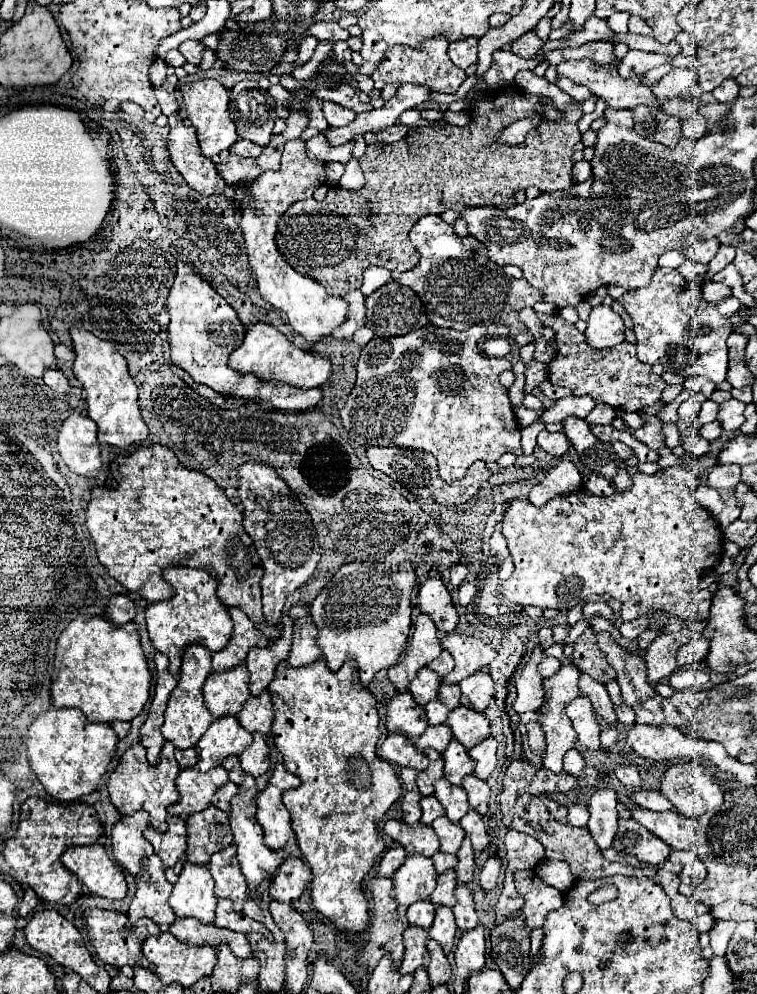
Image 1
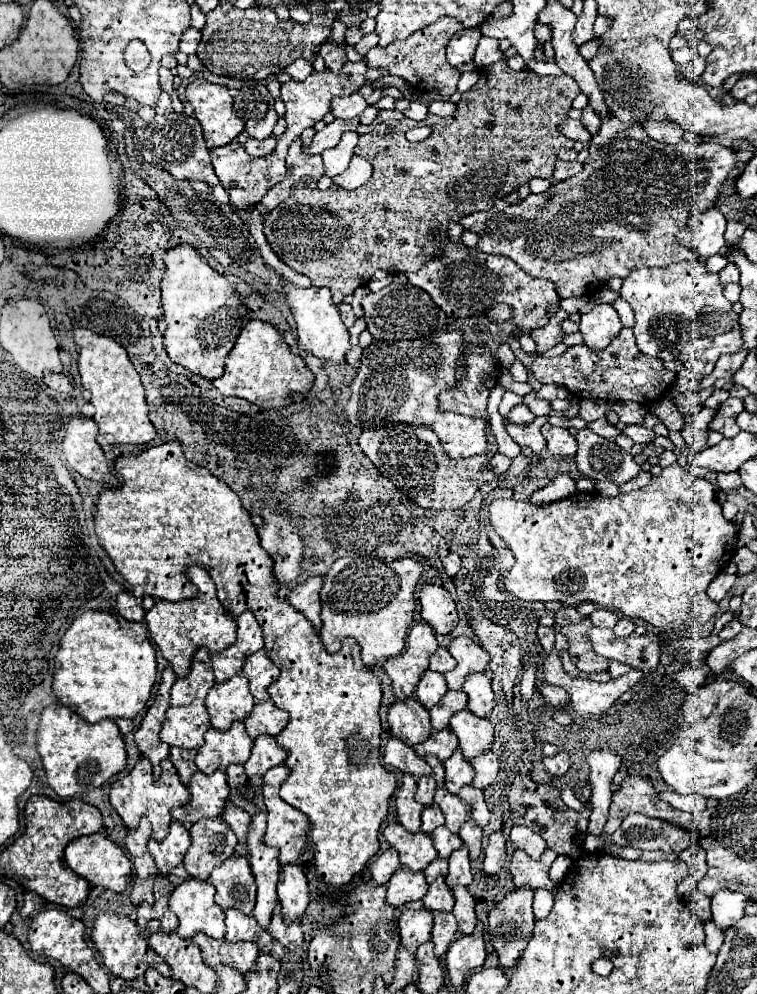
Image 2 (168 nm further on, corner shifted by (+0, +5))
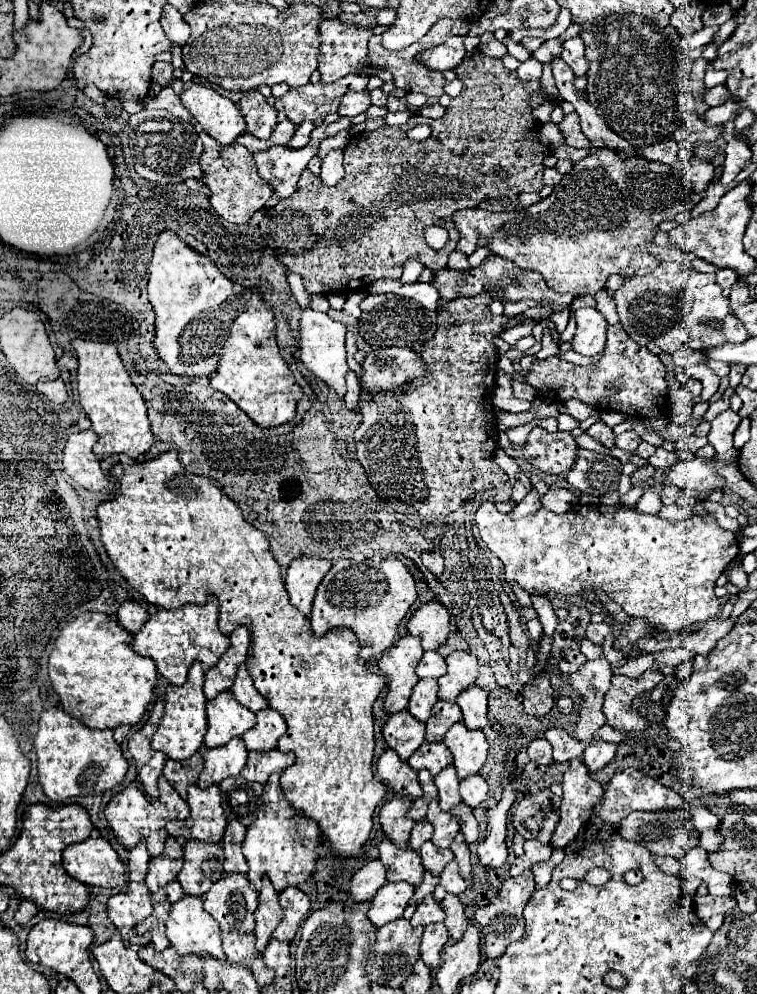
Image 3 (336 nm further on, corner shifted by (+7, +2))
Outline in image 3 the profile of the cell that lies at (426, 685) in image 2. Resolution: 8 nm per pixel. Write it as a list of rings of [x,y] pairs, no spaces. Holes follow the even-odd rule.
[[[420,679],[416,683],[416,687],[412,689],[412,697],[410,697],[410,705],[408,711],[418,719],[418,721],[428,721],[430,711],[434,707],[434,703],[438,701],[438,683],[436,679]]]

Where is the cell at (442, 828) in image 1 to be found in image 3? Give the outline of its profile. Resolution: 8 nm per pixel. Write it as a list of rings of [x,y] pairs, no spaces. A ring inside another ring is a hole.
[[[432,841],[424,843],[420,849],[420,857],[422,857],[422,865],[428,873],[432,875],[440,875],[442,869],[454,859],[450,849],[436,849]]]

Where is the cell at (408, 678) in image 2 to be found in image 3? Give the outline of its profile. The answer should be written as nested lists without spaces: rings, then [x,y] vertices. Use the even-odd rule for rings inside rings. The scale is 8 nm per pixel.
[[[408,635],[390,647],[378,661],[380,671],[388,677],[388,695],[384,699],[386,713],[398,713],[408,707],[410,691],[420,679],[414,673],[414,667],[422,653],[424,649],[420,647],[420,639]]]

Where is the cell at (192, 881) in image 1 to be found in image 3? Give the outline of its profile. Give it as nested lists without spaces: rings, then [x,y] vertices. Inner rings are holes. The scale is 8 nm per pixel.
[[[184,895],[178,903],[172,905],[170,915],[166,919],[166,937],[172,943],[172,947],[180,955],[198,955],[198,957],[214,957],[220,963],[226,961],[226,955],[222,951],[222,933],[220,925],[204,911],[200,897],[188,897]]]

